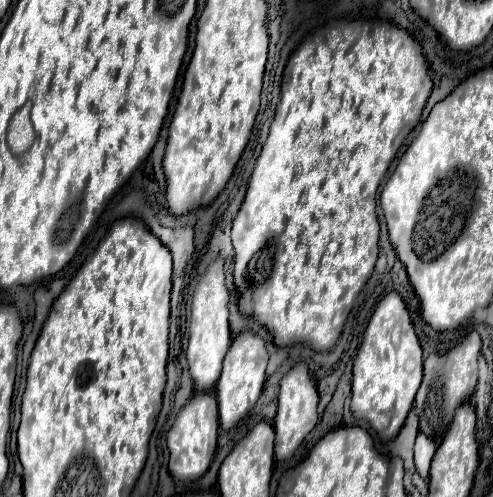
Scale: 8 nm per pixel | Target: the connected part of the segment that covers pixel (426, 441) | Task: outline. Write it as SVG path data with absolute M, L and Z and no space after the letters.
M420 432L416 436L416 444L414 444L414 464L418 474L428 480L428 468L430 468L430 460L436 452L436 444L432 438L428 438L424 432Z

